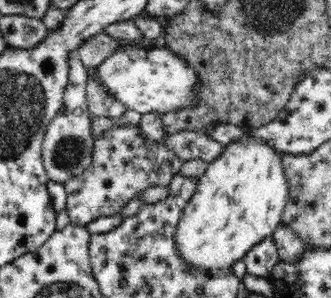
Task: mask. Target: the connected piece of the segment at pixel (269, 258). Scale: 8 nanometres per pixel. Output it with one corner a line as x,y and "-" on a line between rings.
272,236
265,237
250,251
247,251
243,260
246,262
248,274
267,278
274,271
274,265
279,261
278,248

